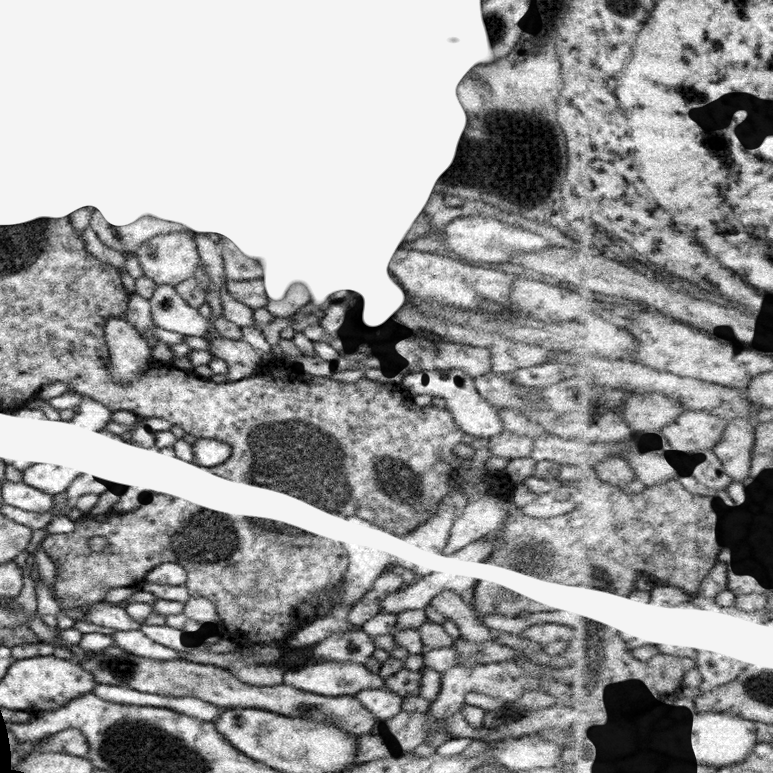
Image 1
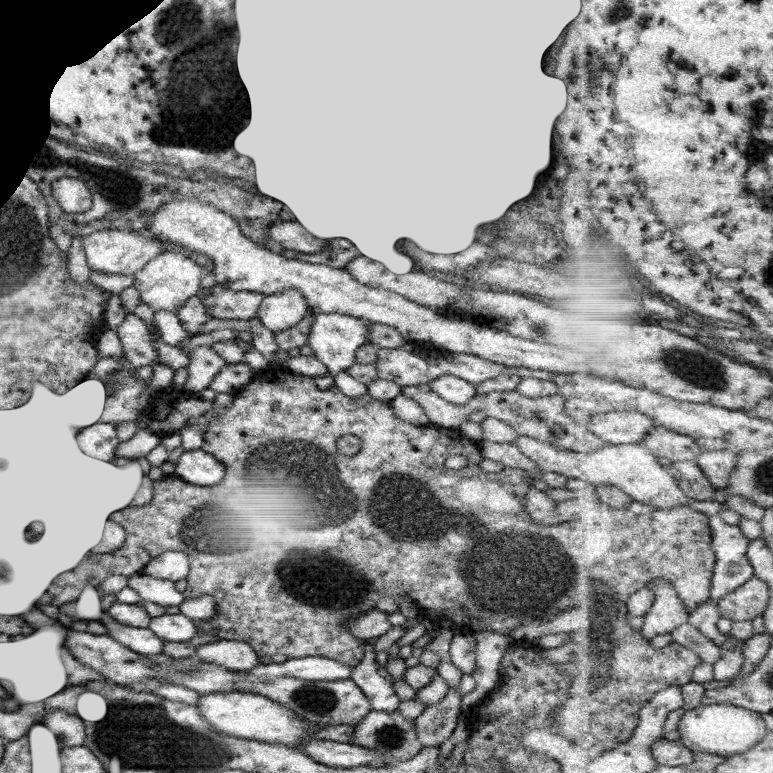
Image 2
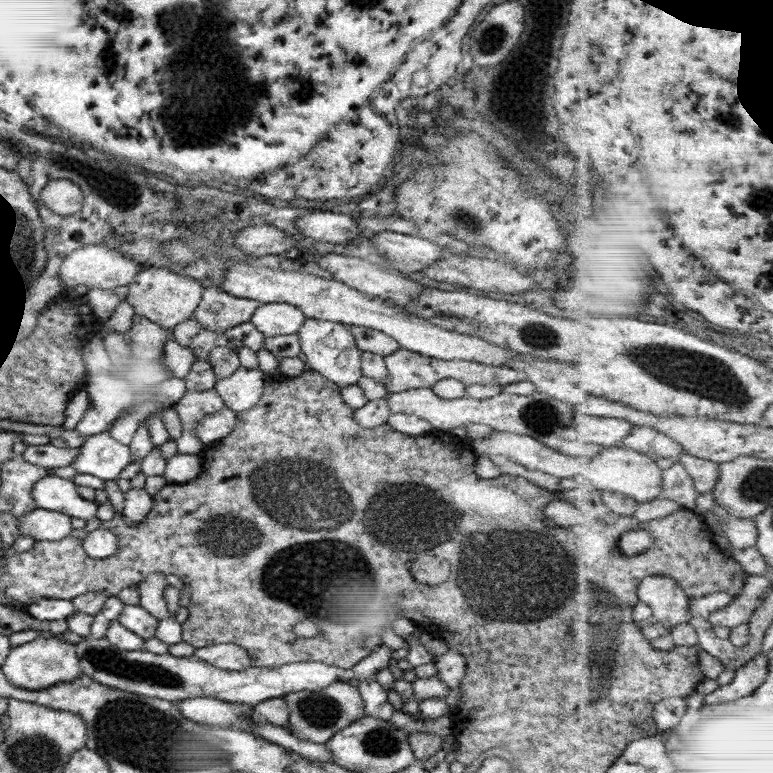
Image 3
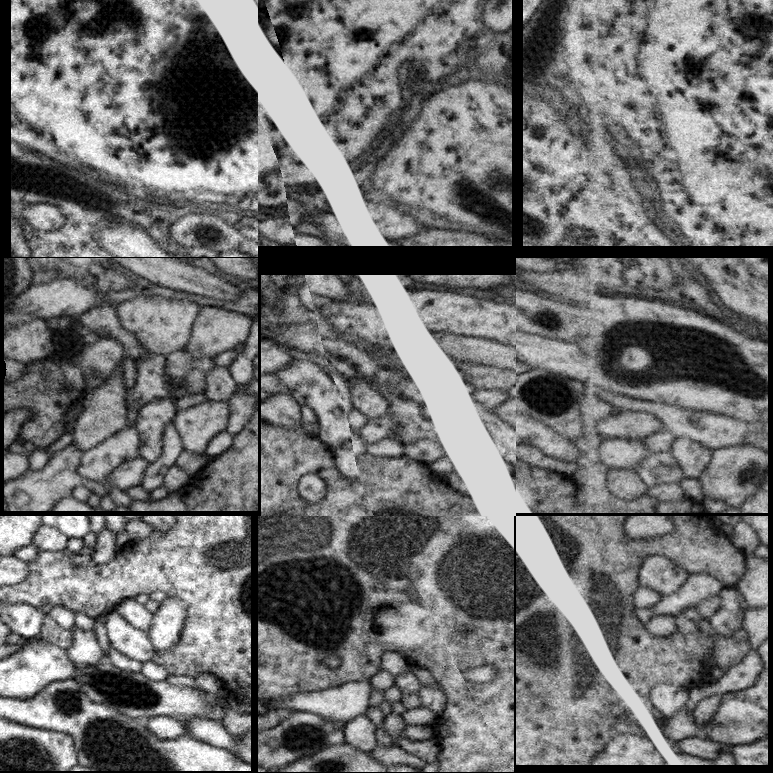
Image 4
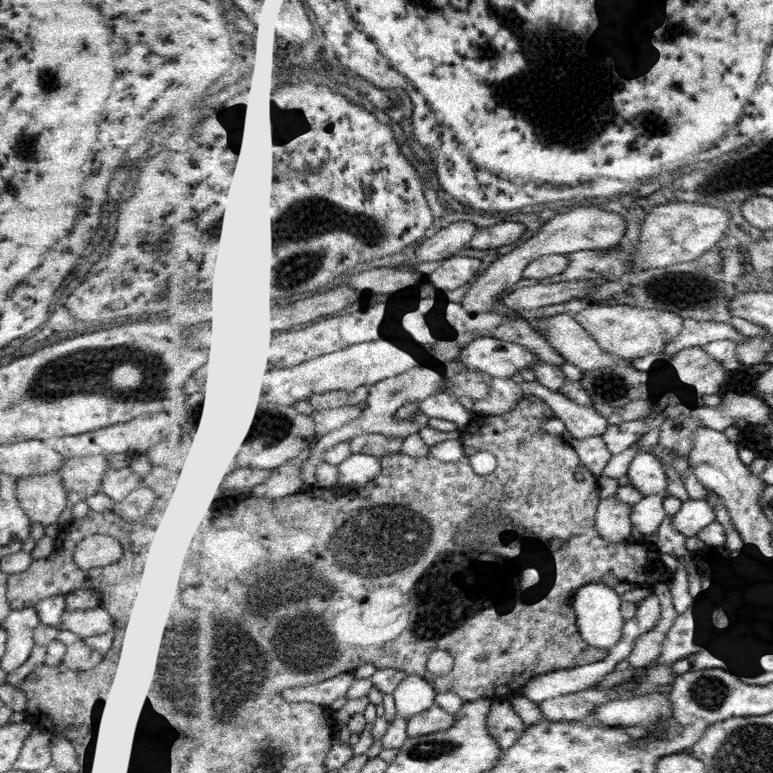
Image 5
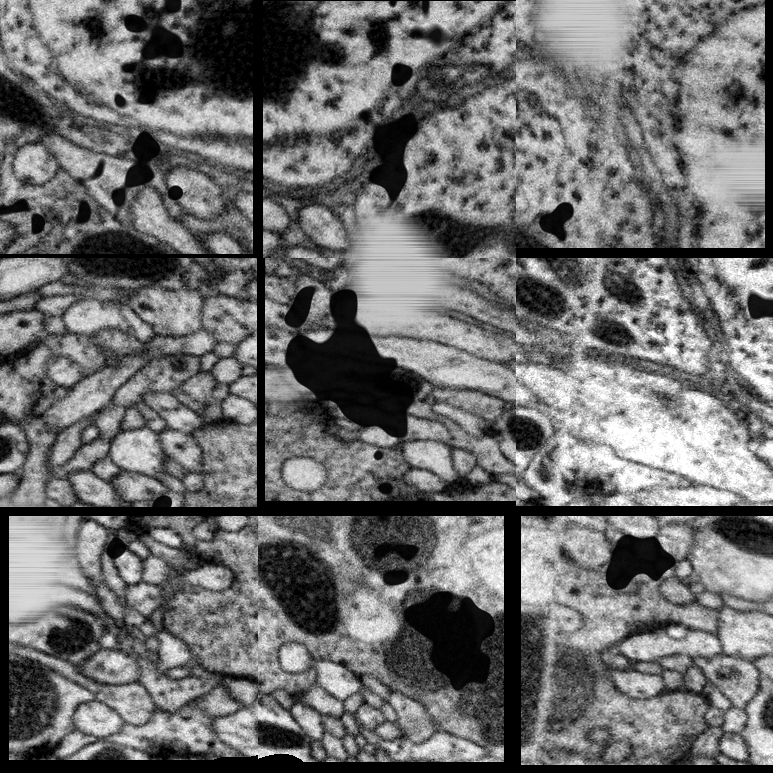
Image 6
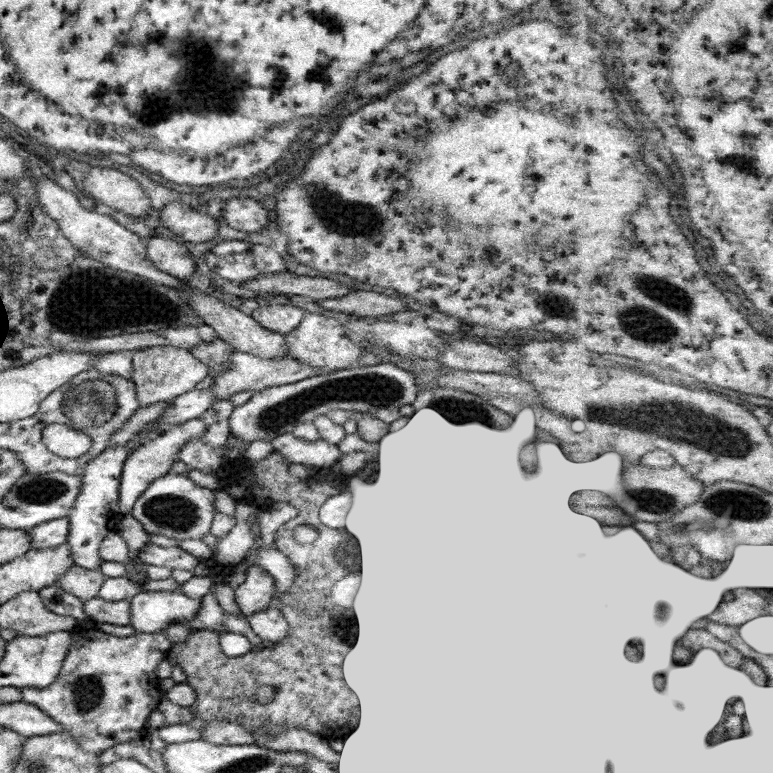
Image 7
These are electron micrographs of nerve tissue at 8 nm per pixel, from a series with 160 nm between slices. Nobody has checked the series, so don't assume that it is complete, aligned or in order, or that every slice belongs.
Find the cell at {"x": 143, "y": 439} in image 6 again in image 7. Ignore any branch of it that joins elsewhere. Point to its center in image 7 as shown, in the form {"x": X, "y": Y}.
{"x": 174, "y": 507}

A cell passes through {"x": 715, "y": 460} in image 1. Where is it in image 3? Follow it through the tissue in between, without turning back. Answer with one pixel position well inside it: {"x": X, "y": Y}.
{"x": 678, "y": 484}

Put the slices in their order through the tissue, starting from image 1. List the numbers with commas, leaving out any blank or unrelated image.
1, 2, 3, 4, 5, 6, 7

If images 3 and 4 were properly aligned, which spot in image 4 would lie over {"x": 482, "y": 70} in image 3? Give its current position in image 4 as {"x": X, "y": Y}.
{"x": 488, "y": 41}

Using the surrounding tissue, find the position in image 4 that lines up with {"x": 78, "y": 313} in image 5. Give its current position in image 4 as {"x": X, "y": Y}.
{"x": 690, "y": 293}

